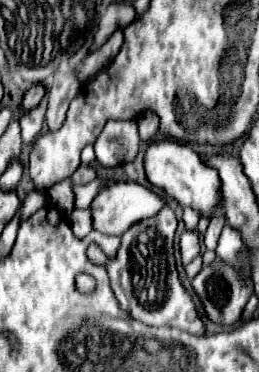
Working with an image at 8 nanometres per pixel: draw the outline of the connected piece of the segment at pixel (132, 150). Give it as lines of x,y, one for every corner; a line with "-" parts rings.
134,120
109,121
94,144
96,160
104,167
132,162
138,154
138,148
140,138

